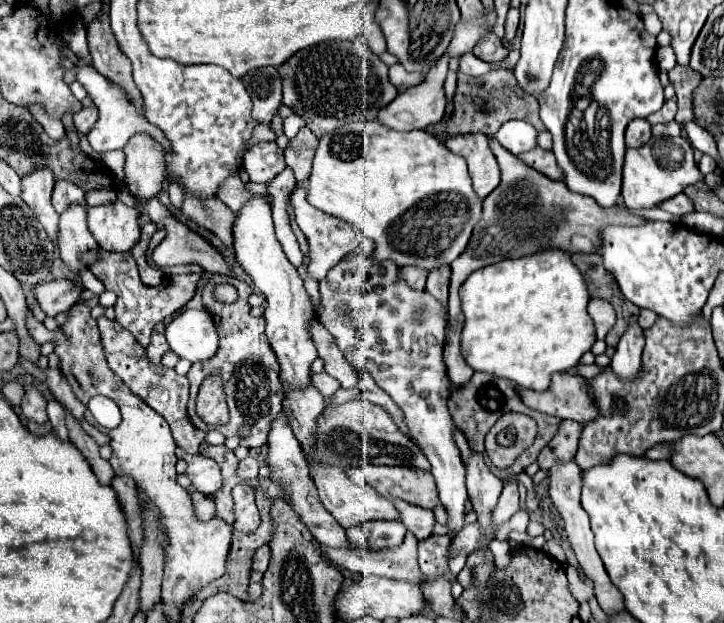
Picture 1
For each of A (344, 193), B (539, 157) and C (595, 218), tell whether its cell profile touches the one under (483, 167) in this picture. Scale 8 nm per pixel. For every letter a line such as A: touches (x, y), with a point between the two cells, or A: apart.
A: touches (467, 170)
B: apart
C: touches (497, 164)

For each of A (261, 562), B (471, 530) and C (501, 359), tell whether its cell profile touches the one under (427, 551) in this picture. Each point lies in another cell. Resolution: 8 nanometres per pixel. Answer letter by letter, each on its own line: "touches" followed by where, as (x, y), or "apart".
A: apart
B: touches (448, 550)
C: apart

